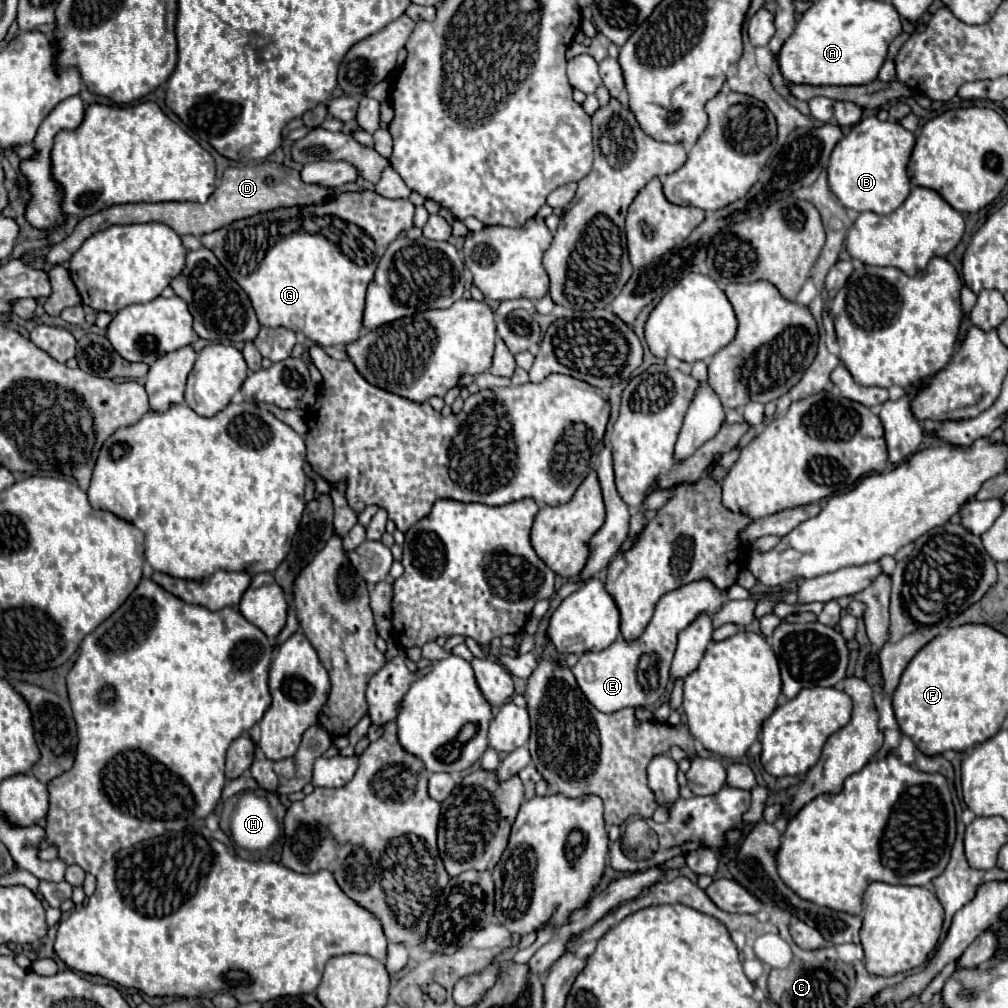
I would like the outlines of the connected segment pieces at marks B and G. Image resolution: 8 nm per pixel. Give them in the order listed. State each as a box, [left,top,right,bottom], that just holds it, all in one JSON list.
[[828,116,916,214],[200,190,414,346]]

